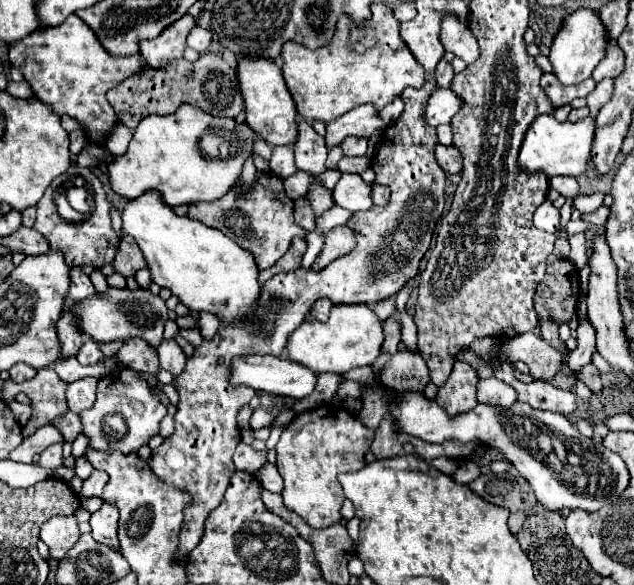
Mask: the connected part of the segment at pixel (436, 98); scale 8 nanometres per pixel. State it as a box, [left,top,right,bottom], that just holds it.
[425,88,461,128]

